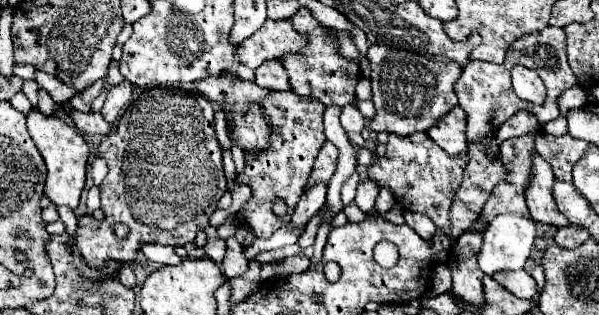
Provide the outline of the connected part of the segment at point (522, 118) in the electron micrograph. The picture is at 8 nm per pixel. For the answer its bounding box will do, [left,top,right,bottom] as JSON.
[496,111,540,145]

